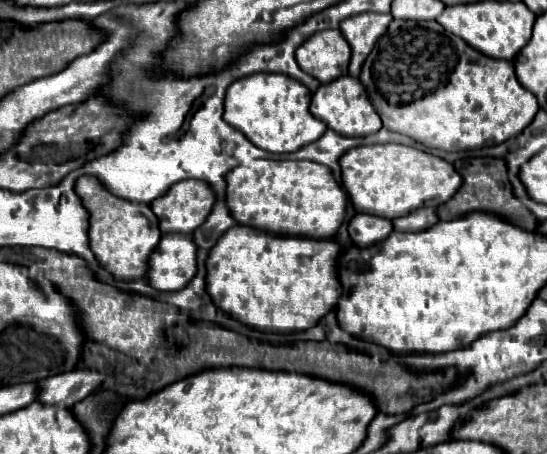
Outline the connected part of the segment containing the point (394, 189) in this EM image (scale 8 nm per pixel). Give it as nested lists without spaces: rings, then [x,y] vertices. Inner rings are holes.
[[[408,145],[356,147],[340,157],[340,175],[356,213],[370,213],[384,219],[396,219],[396,215],[406,215],[408,211],[414,211],[416,207],[422,207],[422,205],[446,203],[456,193],[456,187],[460,187],[460,175],[454,171],[450,163]]]

